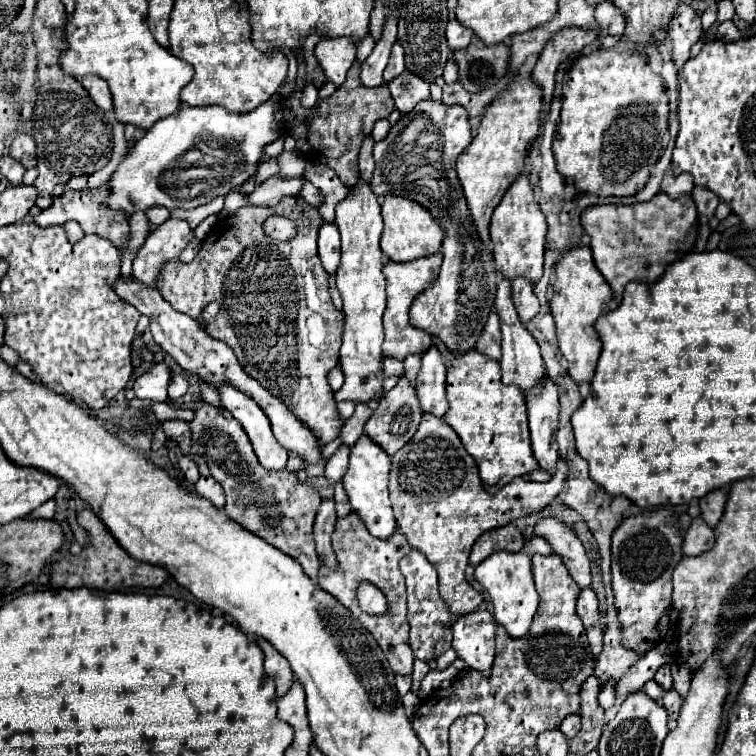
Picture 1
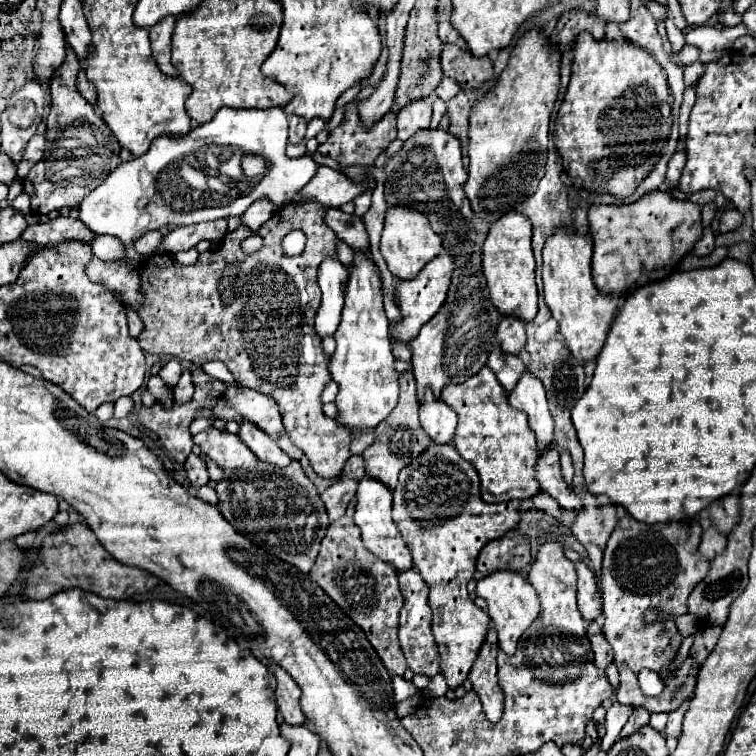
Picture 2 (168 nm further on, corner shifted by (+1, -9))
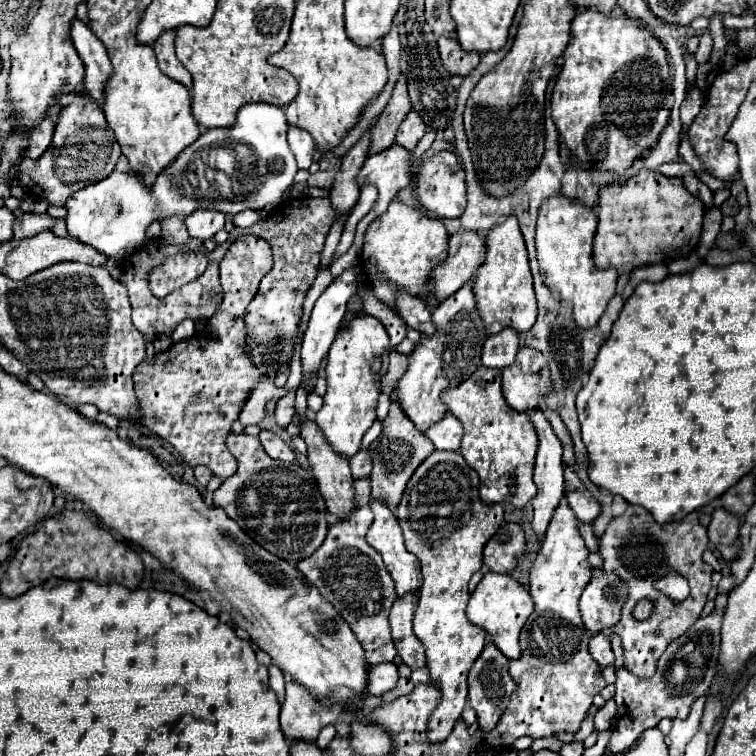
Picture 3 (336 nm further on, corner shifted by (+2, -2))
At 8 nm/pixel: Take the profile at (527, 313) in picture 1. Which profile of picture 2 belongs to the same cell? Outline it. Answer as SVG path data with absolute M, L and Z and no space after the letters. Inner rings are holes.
M505 315L499 323L499 329L497 329L497 339L499 339L499 345L501 349L505 349L505 353L513 353L517 355L523 345L525 345L525 321L519 319L519 317L509 317Z

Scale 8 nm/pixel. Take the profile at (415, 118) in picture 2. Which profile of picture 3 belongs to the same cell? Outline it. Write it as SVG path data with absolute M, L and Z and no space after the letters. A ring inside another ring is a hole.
M408 112L408 116L404 118L404 122L402 122L400 128L398 128L396 144L404 146L406 150L414 150L416 142L424 136L424 132L426 132L426 126L424 126L420 114L412 114L412 112Z

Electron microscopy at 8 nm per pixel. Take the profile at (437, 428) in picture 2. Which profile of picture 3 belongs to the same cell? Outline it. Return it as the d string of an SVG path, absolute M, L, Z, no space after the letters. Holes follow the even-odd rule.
M448 412L446 418L442 418L440 422L436 422L436 426L428 428L426 436L432 440L432 444L436 446L436 450L458 452L462 434L464 434L462 424L456 418L452 418L452 414Z

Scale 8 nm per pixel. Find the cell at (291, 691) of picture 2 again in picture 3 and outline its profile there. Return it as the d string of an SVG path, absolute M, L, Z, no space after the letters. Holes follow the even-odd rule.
M288 682L286 700L280 712L282 732L288 742L316 742L320 730L328 724L334 724L344 712L346 710L338 704L324 706L322 702L312 698L304 686Z

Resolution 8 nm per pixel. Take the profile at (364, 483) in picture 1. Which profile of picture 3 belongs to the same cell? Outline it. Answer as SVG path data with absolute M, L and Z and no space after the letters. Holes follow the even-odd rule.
M370 500L370 508L374 512L374 522L366 534L366 540L372 548L376 548L384 560L386 570L390 572L394 584L396 584L396 596L402 598L404 594L418 594L418 590L422 588L422 574L420 574L420 562L414 554L410 554L404 546L402 540L402 530L396 522L396 516L392 514L392 510L388 510L388 506L384 506L384 502L372 502Z

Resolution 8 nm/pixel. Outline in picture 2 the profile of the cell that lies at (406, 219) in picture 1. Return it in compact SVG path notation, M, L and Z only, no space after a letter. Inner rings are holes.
M389 207L385 213L385 227L381 235L381 253L393 277L397 279L413 279L433 257L441 251L441 237L431 229L427 217L413 209L405 207Z

